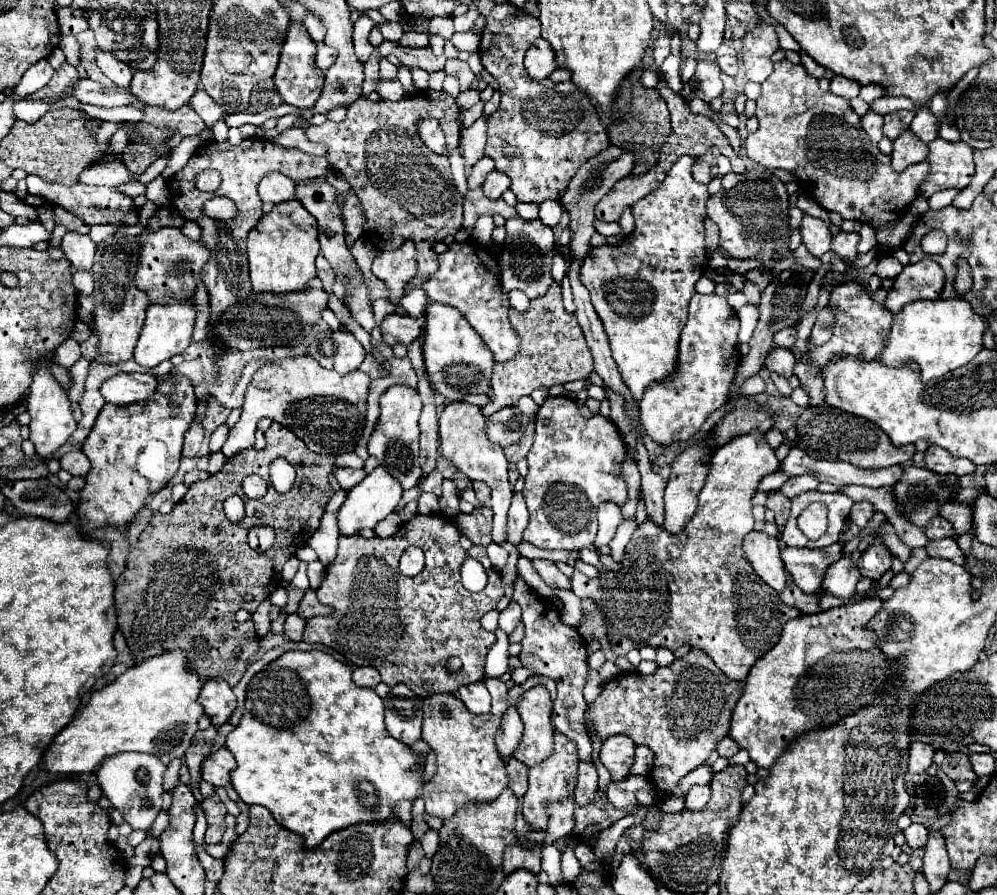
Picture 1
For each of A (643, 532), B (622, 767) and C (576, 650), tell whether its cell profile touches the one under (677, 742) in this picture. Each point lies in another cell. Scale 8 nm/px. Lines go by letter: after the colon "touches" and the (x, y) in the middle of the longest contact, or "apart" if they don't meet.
A: touches (716, 664)
B: touches (621, 733)
C: touches (583, 721)

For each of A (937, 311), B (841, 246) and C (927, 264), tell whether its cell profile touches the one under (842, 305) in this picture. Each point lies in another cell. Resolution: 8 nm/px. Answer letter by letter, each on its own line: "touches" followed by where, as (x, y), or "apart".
A: touches (885, 336)
B: apart
C: touches (887, 309)

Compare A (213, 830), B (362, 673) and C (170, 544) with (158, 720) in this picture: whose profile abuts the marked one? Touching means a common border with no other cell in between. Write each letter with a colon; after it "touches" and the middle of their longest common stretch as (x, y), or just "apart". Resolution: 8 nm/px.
A: apart
B: apart
C: touches (173, 650)

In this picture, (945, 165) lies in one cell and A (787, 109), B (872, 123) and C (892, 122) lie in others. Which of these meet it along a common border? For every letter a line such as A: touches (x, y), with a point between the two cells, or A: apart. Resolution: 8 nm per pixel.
A: touches (925, 176)
B: apart
C: apart

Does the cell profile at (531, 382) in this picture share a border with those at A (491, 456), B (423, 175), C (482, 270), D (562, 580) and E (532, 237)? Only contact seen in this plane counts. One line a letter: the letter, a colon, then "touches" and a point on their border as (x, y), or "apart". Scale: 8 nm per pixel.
A: touches (480, 412)
B: apart
C: touches (515, 335)
D: apart
E: touches (542, 294)

